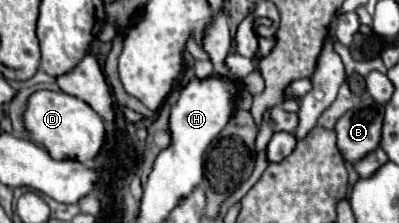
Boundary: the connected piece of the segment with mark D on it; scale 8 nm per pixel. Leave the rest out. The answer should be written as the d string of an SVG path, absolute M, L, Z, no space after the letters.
M35 91L27 99L23 125L29 137L35 143L43 145L47 153L57 161L61 159L73 159L79 163L91 161L99 153L105 139L105 127L101 117L85 101L63 91Z

